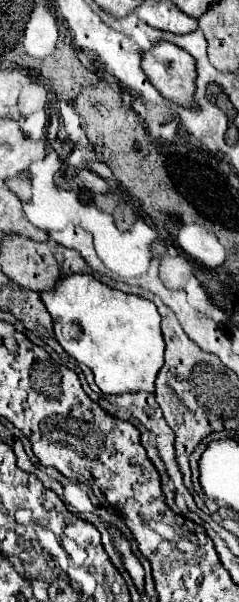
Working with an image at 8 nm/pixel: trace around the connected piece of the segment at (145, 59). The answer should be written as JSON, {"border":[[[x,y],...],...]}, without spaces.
{"border":[[[156,42],[142,52],[142,70],[154,88],[180,106],[192,106],[194,58],[172,42]]]}

